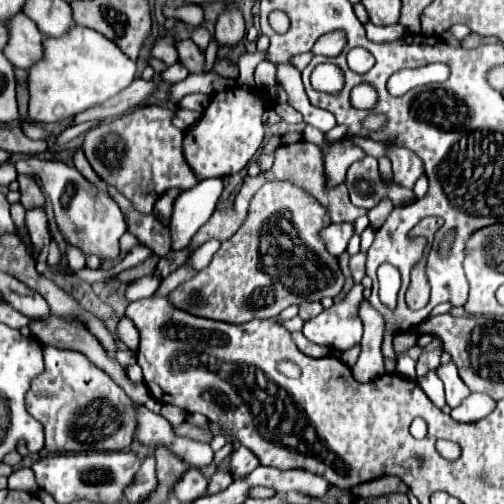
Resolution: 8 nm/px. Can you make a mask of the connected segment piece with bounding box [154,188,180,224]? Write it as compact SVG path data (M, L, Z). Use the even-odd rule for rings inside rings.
M168 190L166 194L162 194L160 198L158 198L158 202L156 202L156 212L162 216L162 222L164 224L168 224L170 222L170 214L172 214L172 204L174 204L174 198L180 194L180 190Z

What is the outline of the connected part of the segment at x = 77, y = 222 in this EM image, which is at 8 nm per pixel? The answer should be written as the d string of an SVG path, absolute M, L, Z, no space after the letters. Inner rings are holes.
M28 156L18 160L16 172L34 174L34 176L38 174L38 178L42 180L42 188L52 202L54 220L64 242L76 246L84 254L94 254L104 262L114 262L120 258L120 238L128 232L128 228L118 204L106 192L102 192L96 184L84 178L74 166L40 160L38 156Z

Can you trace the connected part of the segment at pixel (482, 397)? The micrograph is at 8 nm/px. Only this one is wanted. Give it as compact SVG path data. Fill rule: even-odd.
M470 392L470 396L464 398L462 404L452 410L450 416L456 422L476 422L476 420L488 416L494 410L494 406L496 406L496 402L488 394Z

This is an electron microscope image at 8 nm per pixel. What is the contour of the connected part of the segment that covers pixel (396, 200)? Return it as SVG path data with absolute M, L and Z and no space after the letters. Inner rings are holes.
M364 156L348 168L346 188L350 192L352 204L366 210L378 206L386 198L390 198L394 206L410 204L416 200L410 188L404 188L394 180L388 182L384 176L380 176L378 162L372 156Z

